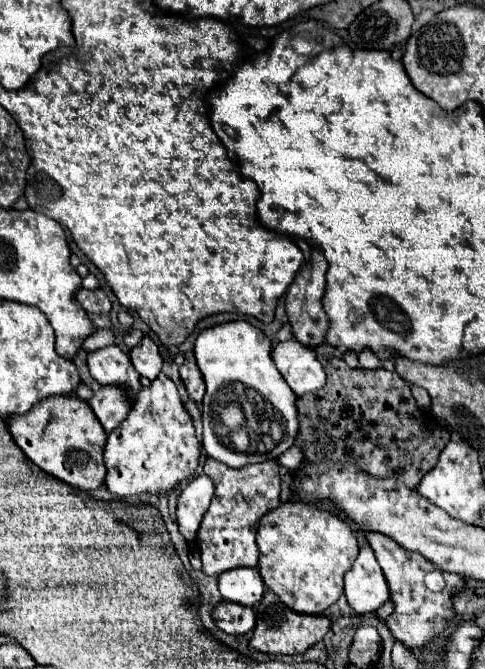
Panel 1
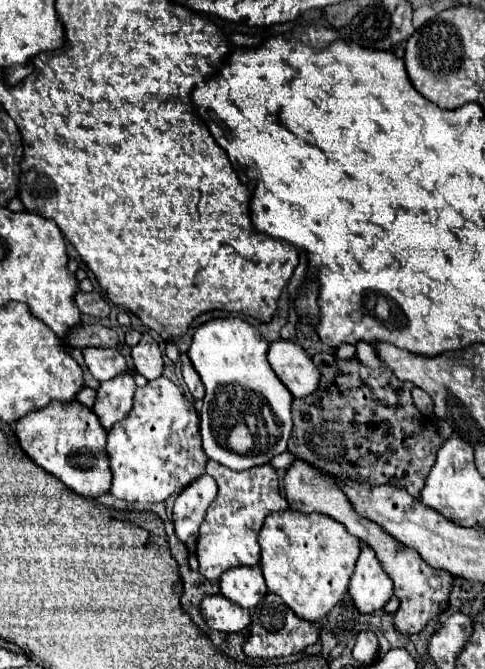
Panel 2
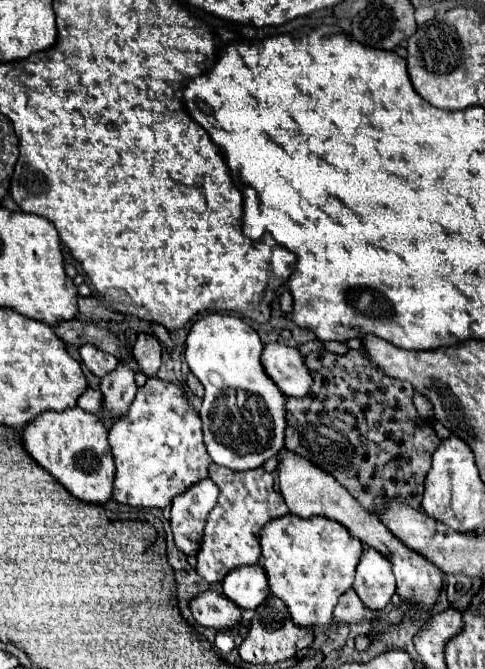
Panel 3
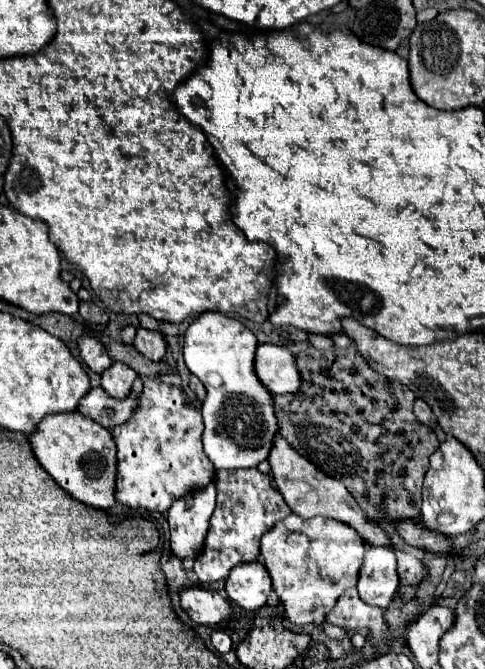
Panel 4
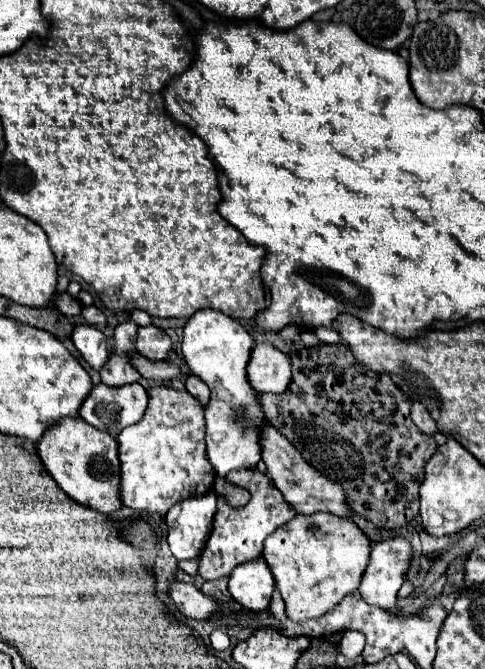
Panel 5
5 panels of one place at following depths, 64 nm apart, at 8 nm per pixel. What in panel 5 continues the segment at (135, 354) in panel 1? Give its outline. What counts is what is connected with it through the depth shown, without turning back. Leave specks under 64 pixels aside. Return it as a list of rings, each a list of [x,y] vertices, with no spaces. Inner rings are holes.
[[[144,326],[138,328],[136,350],[148,360],[166,360],[172,350],[172,340],[164,330],[156,326]]]

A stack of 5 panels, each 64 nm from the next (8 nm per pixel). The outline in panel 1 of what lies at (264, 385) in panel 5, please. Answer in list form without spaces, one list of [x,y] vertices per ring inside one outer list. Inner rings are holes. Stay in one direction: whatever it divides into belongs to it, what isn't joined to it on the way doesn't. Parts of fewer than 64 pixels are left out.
[[[298,340],[278,342],[272,348],[272,360],[296,396],[316,392],[326,382],[322,364],[316,360],[316,352]]]

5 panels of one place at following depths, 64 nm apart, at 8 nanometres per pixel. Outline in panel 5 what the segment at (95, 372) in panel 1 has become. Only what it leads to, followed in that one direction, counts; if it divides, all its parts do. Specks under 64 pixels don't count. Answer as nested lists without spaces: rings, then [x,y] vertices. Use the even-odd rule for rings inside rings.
[[[80,324],[72,330],[72,342],[78,348],[78,352],[82,354],[82,358],[94,368],[102,368],[102,364],[108,360],[108,344],[106,344],[106,336],[96,330],[94,326],[88,324]]]

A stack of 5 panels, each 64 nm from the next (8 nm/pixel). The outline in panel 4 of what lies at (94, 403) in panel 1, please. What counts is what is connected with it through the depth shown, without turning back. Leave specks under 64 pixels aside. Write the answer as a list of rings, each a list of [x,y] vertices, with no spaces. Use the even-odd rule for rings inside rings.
[[[114,360],[112,368],[102,372],[102,388],[114,398],[124,398],[124,396],[128,396],[136,376],[138,374],[130,366],[120,364],[120,362]]]

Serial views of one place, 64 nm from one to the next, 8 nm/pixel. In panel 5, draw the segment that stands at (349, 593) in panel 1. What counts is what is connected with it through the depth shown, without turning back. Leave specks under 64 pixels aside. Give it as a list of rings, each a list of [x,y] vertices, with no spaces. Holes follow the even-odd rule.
[[[392,534],[392,536],[386,536],[382,538],[378,544],[374,544],[372,548],[372,554],[370,554],[370,564],[364,572],[364,580],[360,584],[360,594],[362,598],[372,604],[372,606],[378,606],[382,610],[392,610],[396,608],[396,602],[398,602],[398,590],[400,586],[404,584],[408,572],[412,568],[412,544],[406,536],[402,534]]]

